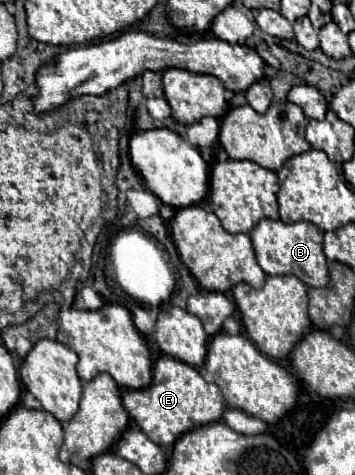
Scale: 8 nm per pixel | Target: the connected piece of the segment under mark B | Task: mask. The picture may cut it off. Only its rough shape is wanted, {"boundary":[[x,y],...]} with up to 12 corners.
{"boundary":[[262,219],[250,239],[266,275],[328,285],[322,231]]}

